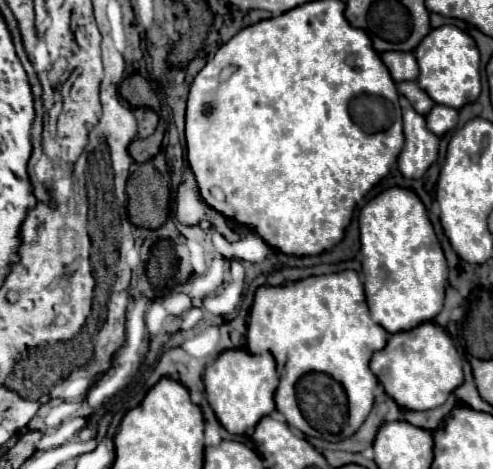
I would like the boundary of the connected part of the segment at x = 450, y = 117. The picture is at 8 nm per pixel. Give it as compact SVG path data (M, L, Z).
M434 105L432 113L428 113L426 121L428 121L428 129L432 129L432 133L436 133L440 137L440 135L444 135L446 131L450 131L456 125L458 111L448 109L446 105Z

